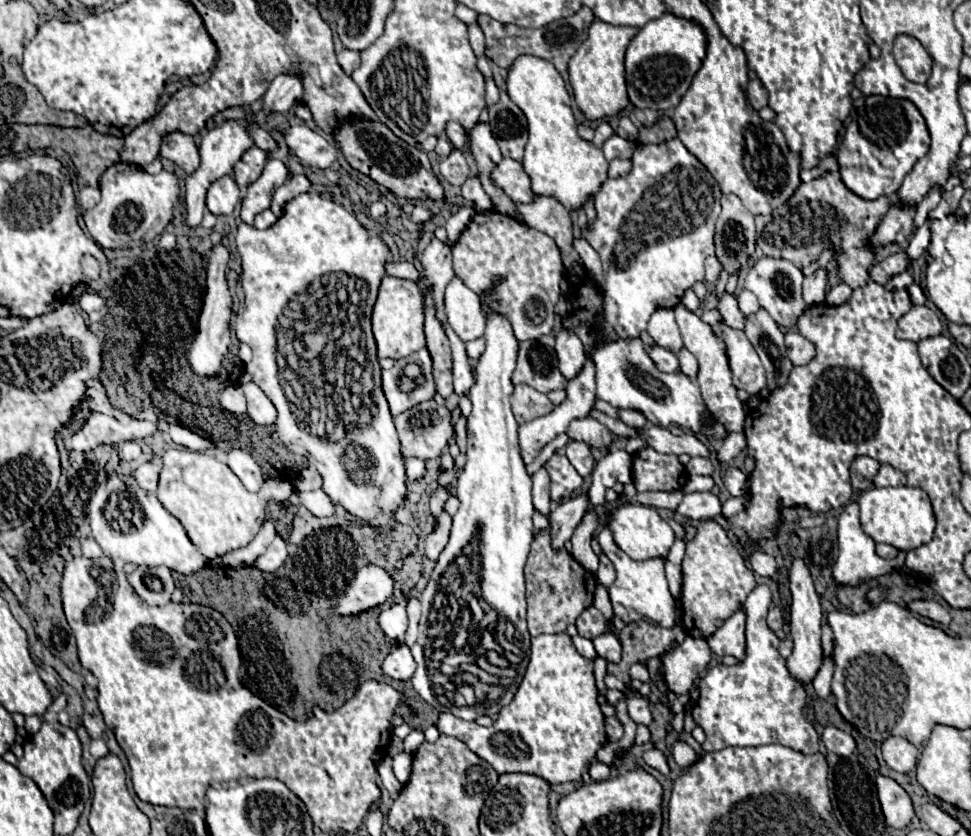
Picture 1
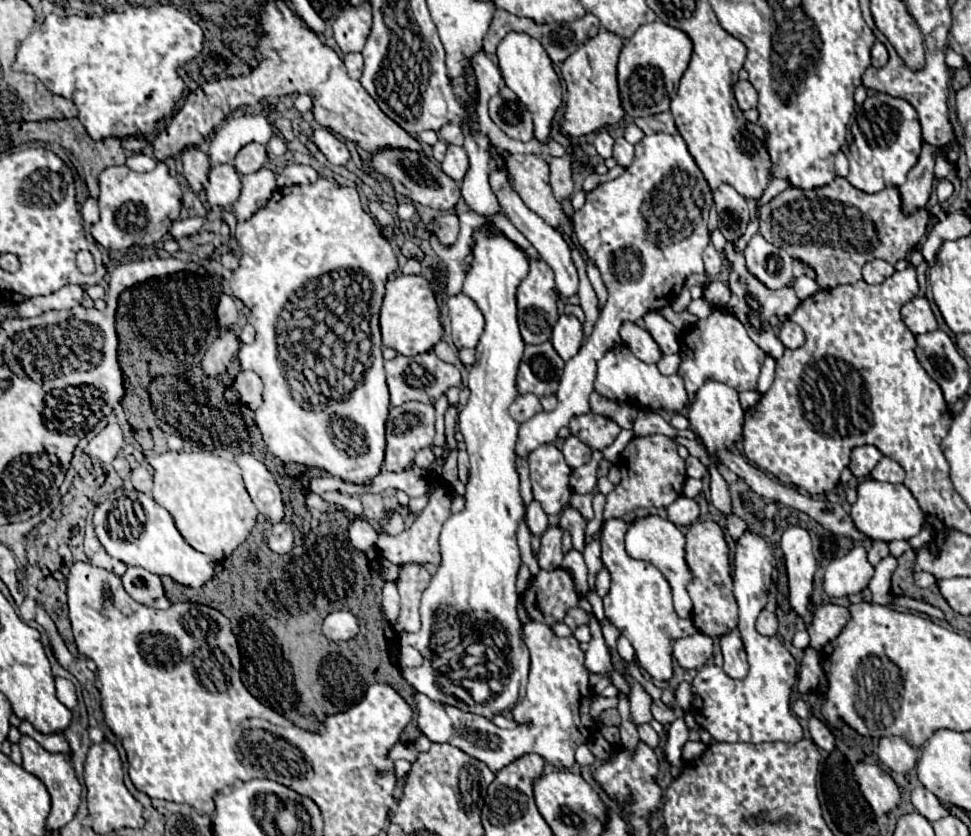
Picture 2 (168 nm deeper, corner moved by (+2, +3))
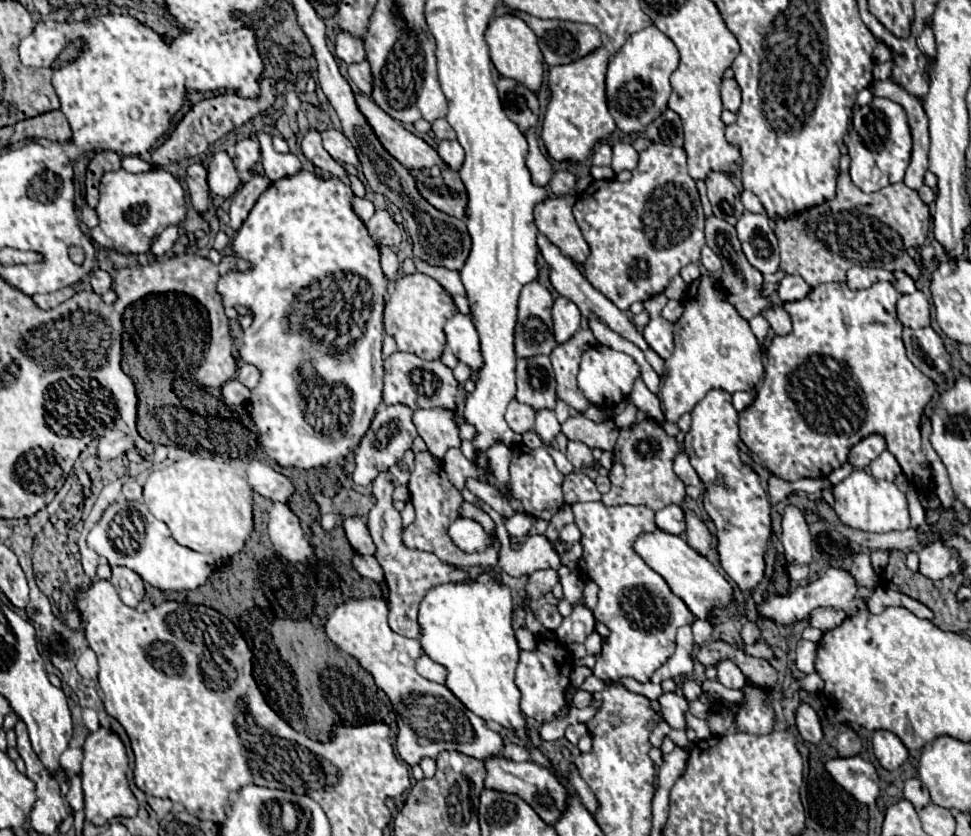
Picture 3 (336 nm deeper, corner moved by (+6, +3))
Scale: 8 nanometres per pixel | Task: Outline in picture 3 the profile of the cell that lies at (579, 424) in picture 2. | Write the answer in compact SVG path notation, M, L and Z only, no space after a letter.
M582 415L570 417L566 423L562 423L562 433L570 439L570 441L582 441L588 447L600 447L604 451L612 451L614 443L618 439L618 427L612 419L602 421L602 423L594 423Z

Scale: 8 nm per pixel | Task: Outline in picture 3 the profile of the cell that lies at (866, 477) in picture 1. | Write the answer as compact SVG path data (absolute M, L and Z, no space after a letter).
M870 435L870 437L864 437L858 445L854 445L850 449L850 455L848 455L848 463L856 469L866 469L870 465L870 461L874 461L882 451L886 449L886 441L882 435Z

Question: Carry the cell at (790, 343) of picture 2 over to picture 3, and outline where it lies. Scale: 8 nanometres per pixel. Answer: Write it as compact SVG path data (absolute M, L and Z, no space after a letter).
M780 303L770 305L762 315L768 319L768 323L770 323L770 327L776 331L776 335L786 335L786 333L790 333L790 331L792 331L790 315L782 309L782 305L780 305Z

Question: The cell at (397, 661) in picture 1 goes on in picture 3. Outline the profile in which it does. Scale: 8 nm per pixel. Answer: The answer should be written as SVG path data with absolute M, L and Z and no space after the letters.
M426 655L418 659L416 669L428 681L436 681L436 683L444 683L446 681L446 669L442 665L438 665L436 661L432 661L430 657L426 657Z

